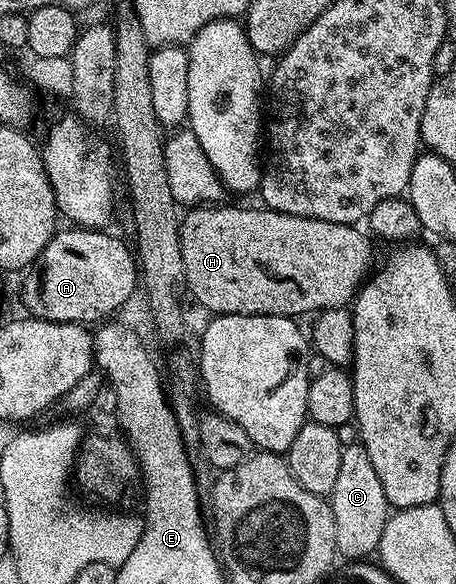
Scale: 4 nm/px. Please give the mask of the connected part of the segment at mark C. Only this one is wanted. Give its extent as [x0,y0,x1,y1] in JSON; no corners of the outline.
[331,443,391,563]

